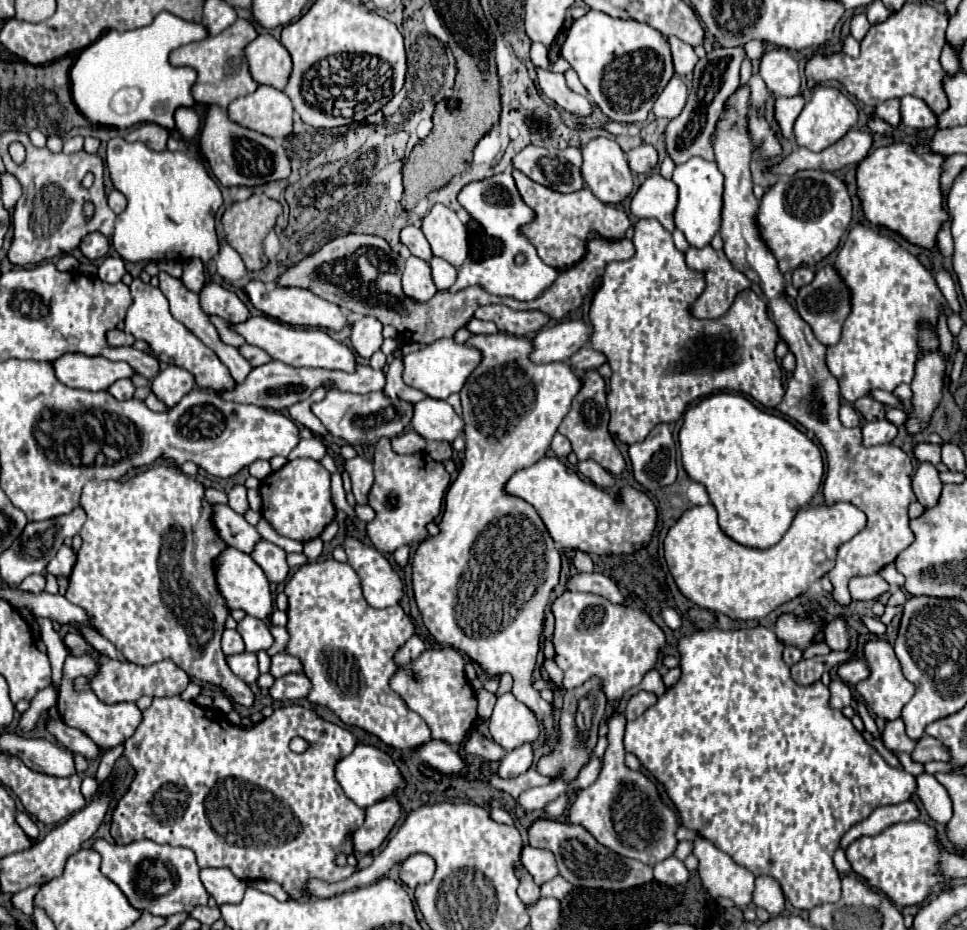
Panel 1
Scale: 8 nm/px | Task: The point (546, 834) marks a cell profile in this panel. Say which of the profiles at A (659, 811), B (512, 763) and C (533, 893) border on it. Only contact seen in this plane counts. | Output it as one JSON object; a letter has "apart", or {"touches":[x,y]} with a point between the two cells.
{"A":{"touches":[609,847]},"B":"apart","C":"apart"}

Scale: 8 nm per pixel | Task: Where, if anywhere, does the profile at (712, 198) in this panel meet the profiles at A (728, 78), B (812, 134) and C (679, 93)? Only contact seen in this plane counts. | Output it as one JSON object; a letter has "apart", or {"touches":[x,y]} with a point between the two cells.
{"A":{"touches":[693,156]},"B":"apart","C":"apart"}

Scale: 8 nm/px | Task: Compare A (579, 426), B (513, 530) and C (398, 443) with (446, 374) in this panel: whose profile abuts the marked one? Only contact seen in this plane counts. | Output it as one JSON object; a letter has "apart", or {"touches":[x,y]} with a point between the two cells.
{"A":"apart","B":{"touches":[476,367]},"C":"apart"}

